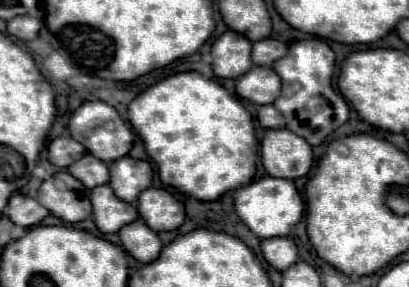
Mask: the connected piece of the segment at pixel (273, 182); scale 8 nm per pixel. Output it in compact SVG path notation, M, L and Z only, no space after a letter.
M262 177L234 191L234 209L242 219L242 223L256 237L270 239L270 237L286 237L292 231L292 227L302 217L304 203L294 187L294 181L278 179L278 177Z

